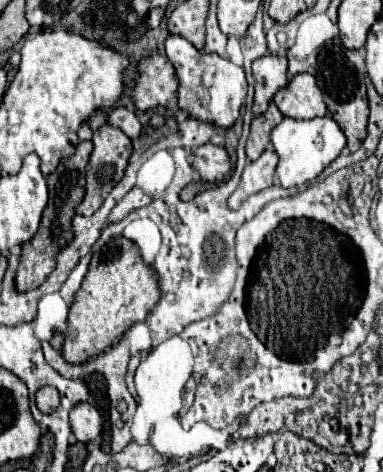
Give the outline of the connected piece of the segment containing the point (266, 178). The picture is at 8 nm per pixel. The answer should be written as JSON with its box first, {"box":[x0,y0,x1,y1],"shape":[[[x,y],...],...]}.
{"box":[229,146,277,210],"shape":[[[267,146],[265,152],[257,160],[253,160],[245,166],[241,182],[229,198],[229,208],[235,210],[251,194],[255,194],[267,186],[273,186],[275,184],[275,168],[277,168],[277,152],[271,146]]]}

